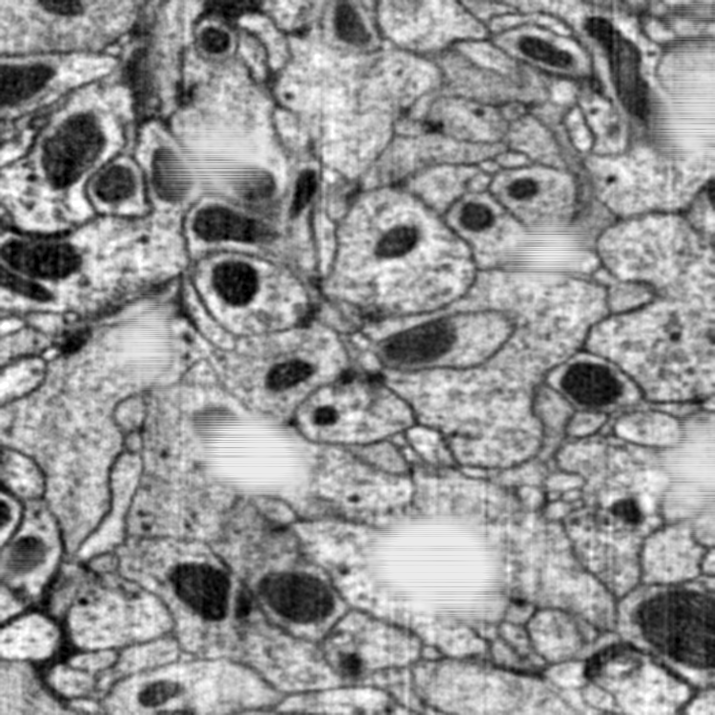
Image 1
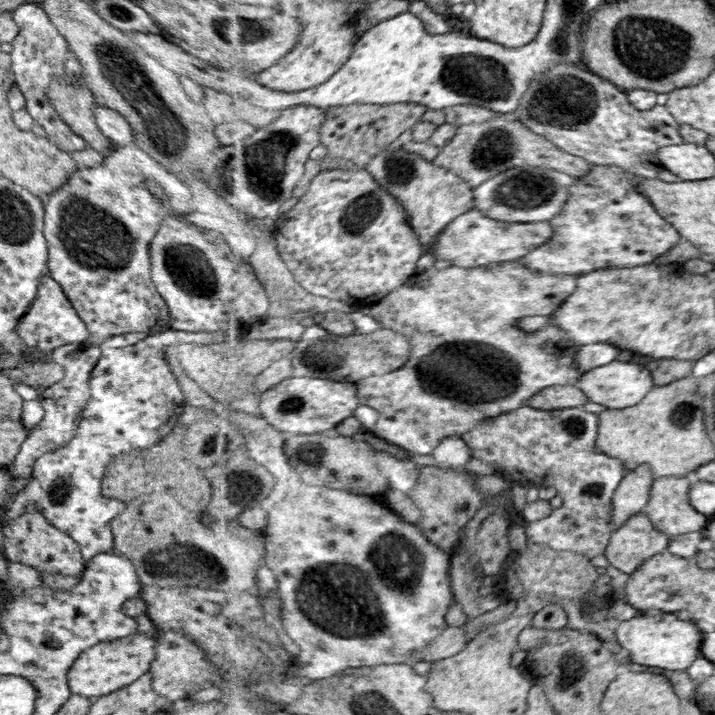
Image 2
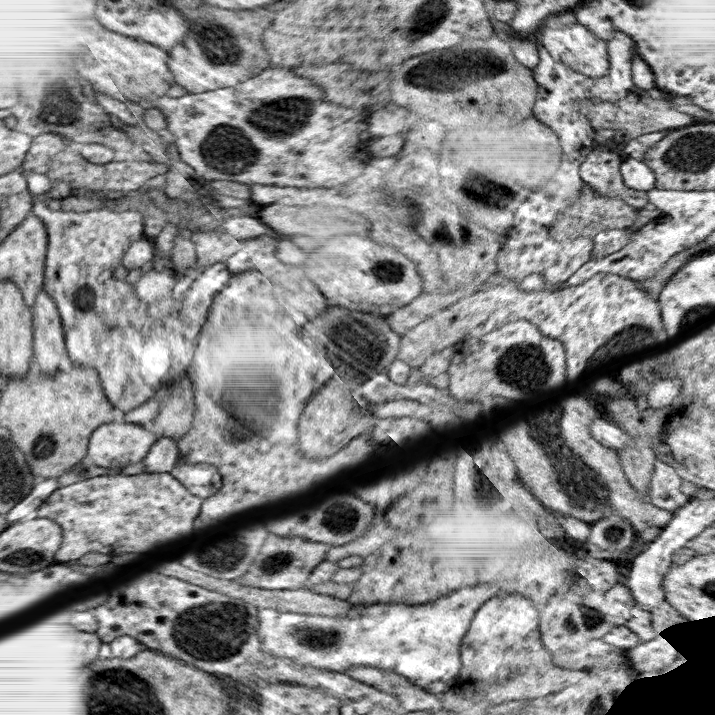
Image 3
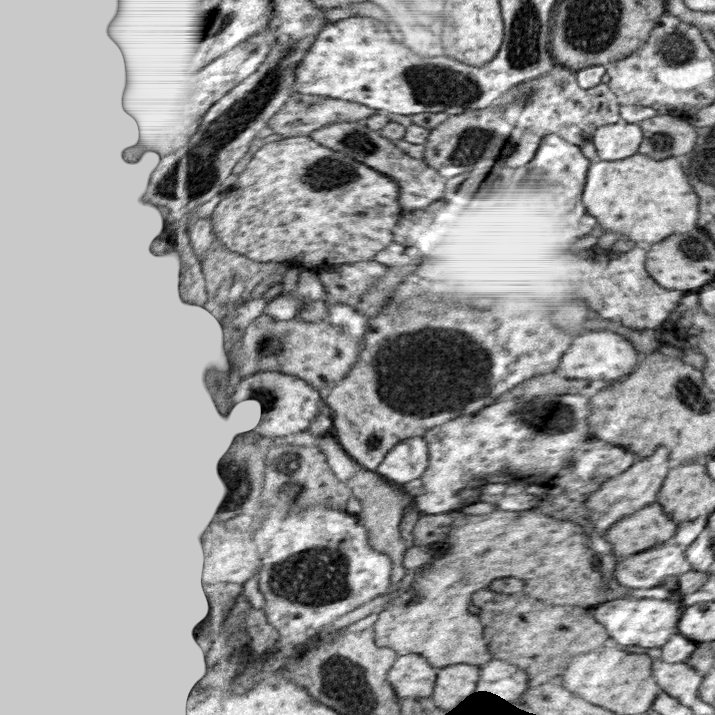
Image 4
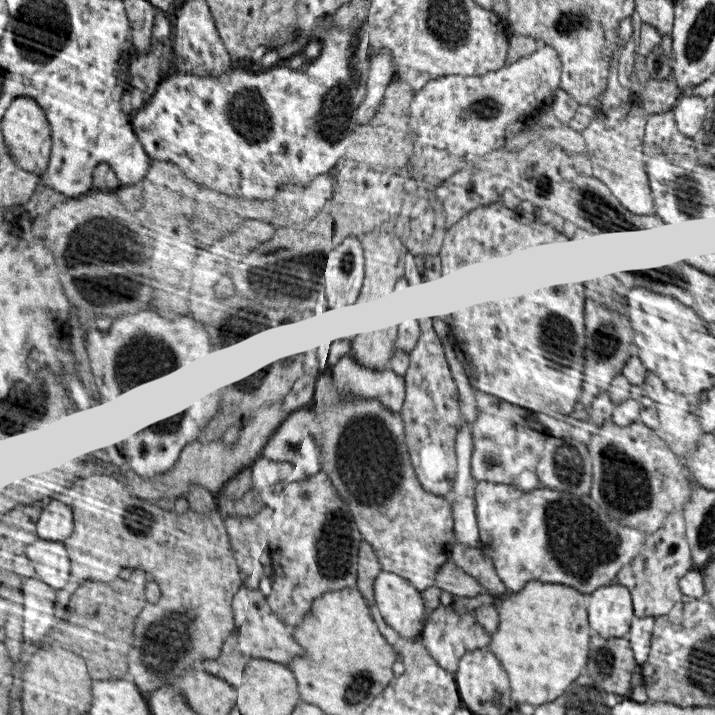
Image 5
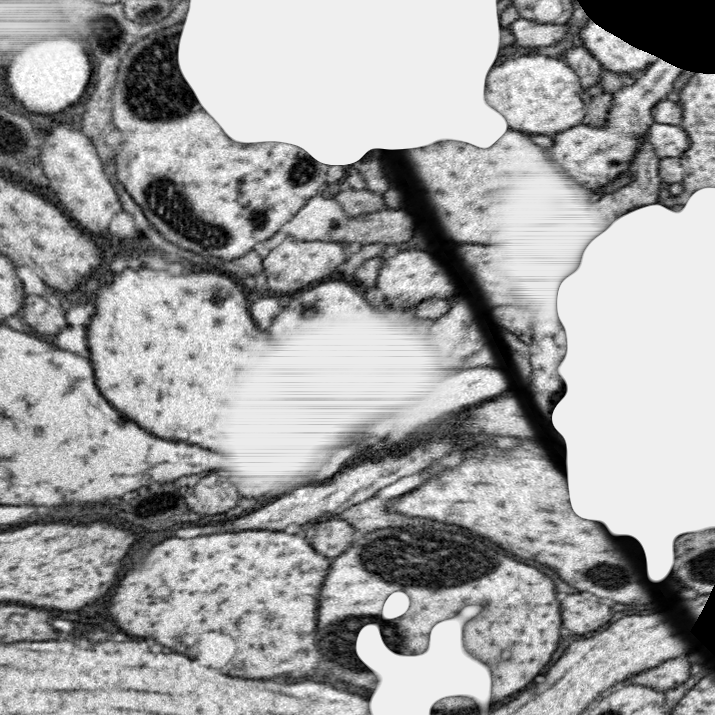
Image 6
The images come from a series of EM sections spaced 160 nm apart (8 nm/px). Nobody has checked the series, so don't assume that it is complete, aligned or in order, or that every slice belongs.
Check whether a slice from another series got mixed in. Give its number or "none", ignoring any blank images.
6

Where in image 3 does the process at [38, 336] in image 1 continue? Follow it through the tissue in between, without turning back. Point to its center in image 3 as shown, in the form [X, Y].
[685, 161]

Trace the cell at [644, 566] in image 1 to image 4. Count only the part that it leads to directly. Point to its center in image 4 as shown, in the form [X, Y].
[645, 530]

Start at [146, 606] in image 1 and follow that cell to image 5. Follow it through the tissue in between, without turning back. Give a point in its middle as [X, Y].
[24, 132]

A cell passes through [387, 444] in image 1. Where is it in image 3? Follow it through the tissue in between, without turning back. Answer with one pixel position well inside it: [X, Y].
[314, 220]

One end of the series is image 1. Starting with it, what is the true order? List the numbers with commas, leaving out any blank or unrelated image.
1, 3, 2, 4, 5

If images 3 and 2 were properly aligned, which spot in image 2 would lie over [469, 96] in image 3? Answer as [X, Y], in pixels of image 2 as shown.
[175, 533]

